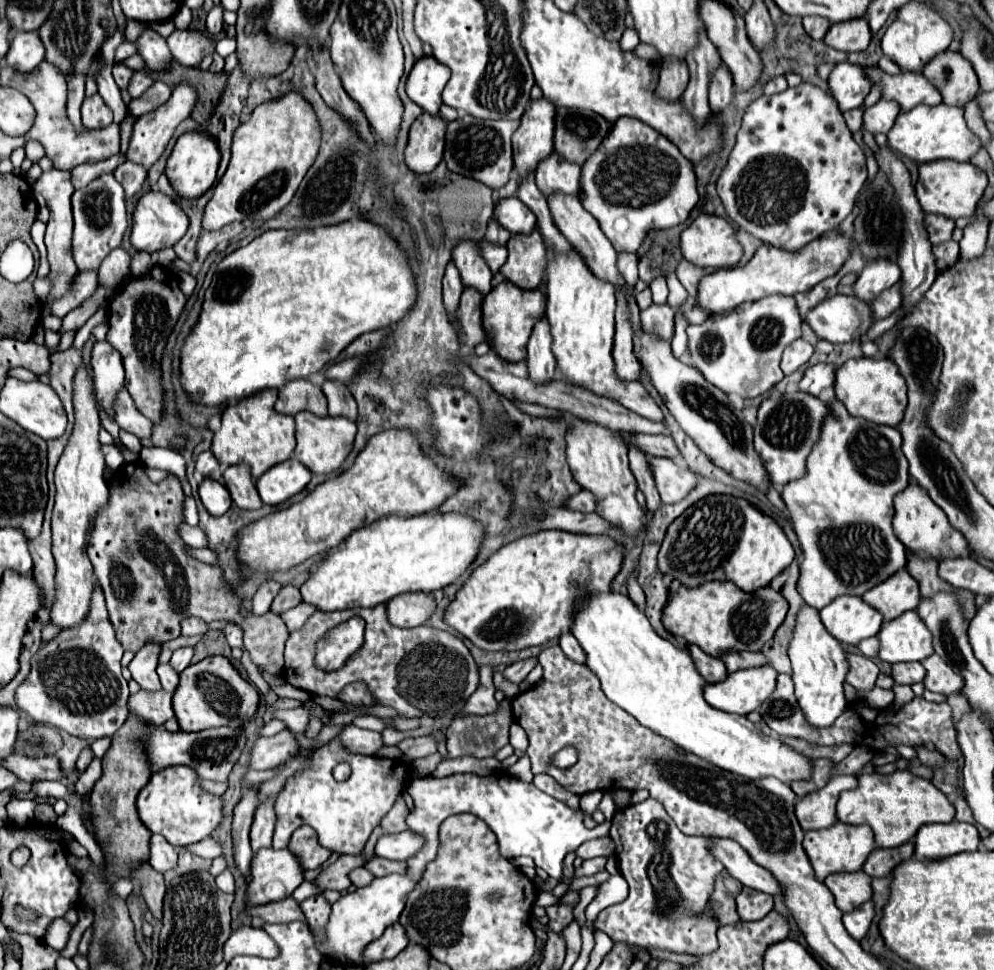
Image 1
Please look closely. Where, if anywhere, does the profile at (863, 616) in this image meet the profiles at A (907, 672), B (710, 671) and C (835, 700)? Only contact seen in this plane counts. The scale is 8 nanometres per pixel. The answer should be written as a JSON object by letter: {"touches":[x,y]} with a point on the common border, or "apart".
{"A":"apart","B":"apart","C":{"touches":[826,630]}}

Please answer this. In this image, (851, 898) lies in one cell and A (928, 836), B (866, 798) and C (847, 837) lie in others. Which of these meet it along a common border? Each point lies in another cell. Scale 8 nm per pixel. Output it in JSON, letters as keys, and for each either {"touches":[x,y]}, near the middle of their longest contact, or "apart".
{"A":"apart","B":"apart","C":{"touches":[842,871]}}

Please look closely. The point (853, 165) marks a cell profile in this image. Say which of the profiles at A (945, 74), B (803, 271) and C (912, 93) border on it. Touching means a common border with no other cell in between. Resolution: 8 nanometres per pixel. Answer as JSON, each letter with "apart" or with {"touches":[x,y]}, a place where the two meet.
{"A":"apart","B":{"touches":[802,246]},"C":"apart"}

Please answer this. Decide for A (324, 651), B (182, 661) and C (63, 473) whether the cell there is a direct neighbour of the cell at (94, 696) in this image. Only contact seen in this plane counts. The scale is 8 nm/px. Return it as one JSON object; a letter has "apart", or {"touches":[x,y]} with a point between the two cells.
{"A":"apart","B":"apart","C":{"touches":[87,611]}}

